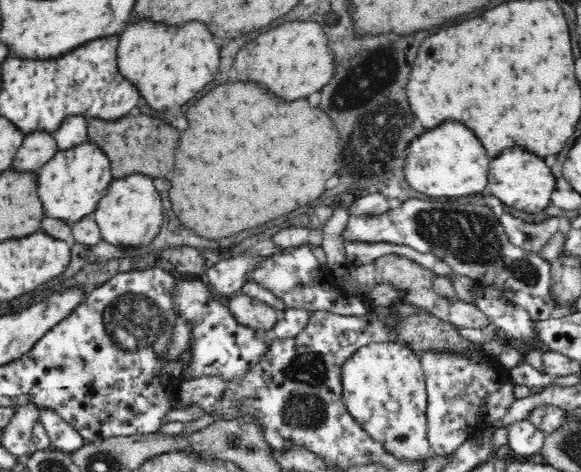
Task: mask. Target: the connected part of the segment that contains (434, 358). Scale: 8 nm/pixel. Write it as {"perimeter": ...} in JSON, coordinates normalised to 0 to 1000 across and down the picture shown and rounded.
{"perimeter":[[[719,742],[716,744],[723,775],[731,792],[731,816],[735,818],[735,930],[745,958],[752,966],[776,962],[804,930],[824,915],[831,907],[847,903],[867,886],[878,858],[892,843],[886,837],[886,809],[876,794],[876,782],[857,767],[857,761],[842,756],[840,746],[831,758],[811,750],[811,746],[793,746],[793,742]]]}

